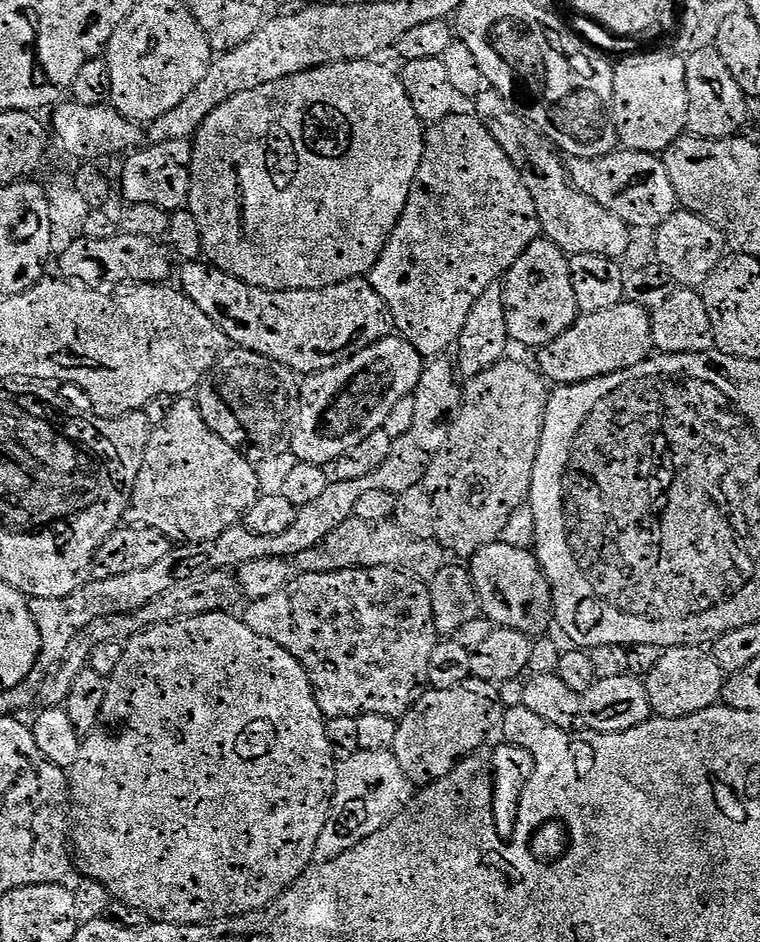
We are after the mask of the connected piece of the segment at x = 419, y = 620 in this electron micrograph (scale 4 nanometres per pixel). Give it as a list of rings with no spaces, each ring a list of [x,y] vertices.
[[[351,568],[341,572],[296,574],[286,586],[282,586],[282,590],[270,594],[270,598],[253,600],[247,606],[249,608],[242,612],[244,623],[250,626],[250,630],[254,630],[254,634],[262,634],[262,638],[270,638],[270,642],[278,642],[278,646],[282,646],[282,650],[286,650],[294,658],[298,658],[298,662],[304,667],[310,678],[316,701],[320,709],[324,711],[325,717],[386,714],[393,718],[399,718],[412,709],[412,705],[420,699],[422,689],[428,684],[430,658],[438,643],[432,594],[425,581],[418,580],[415,576],[409,576],[408,573],[400,571],[399,568]]]

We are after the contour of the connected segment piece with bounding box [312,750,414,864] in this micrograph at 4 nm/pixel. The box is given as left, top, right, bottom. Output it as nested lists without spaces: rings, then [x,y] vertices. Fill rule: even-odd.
[[[391,750],[387,752],[359,752],[336,765],[336,792],[332,795],[332,813],[328,824],[318,838],[318,846],[312,855],[316,864],[325,864],[338,854],[346,854],[358,842],[378,834],[412,803],[414,785],[398,766],[398,758]]]

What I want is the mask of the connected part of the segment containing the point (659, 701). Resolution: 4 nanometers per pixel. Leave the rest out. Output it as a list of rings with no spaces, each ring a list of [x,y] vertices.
[[[700,646],[669,648],[659,653],[660,661],[644,680],[650,694],[650,706],[657,717],[677,720],[713,707],[721,699],[726,673],[711,651]]]

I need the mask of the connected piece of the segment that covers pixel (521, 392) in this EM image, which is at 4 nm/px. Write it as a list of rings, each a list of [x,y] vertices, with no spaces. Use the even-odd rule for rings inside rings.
[[[505,358],[467,381],[464,405],[452,423],[446,446],[442,446],[424,476],[424,484],[432,495],[436,511],[435,539],[444,547],[445,553],[471,558],[488,544],[497,543],[512,516],[525,507],[532,486],[534,462],[540,453],[544,411],[550,395],[543,375],[533,365],[532,368],[520,360]]]

